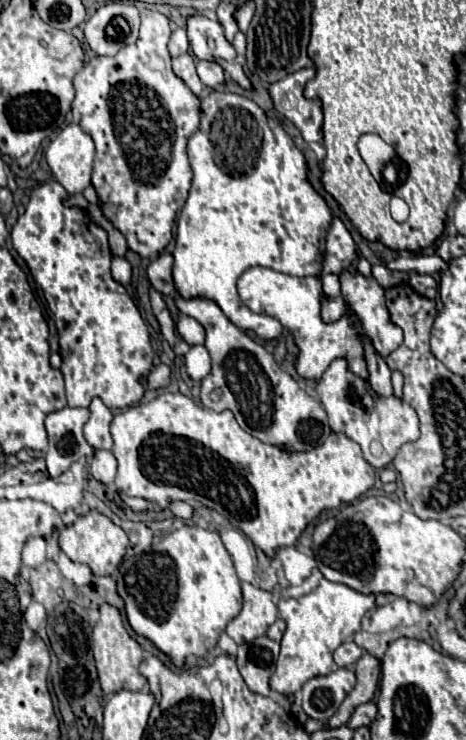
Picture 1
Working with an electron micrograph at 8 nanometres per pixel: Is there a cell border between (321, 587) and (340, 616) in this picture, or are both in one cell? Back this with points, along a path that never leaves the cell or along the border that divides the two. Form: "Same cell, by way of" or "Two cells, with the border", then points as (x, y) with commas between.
Same cell, by way of (333, 608)

